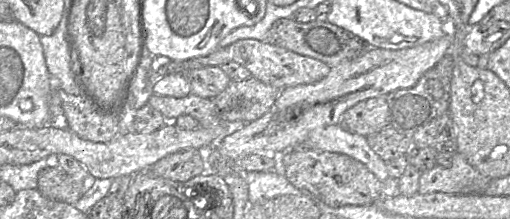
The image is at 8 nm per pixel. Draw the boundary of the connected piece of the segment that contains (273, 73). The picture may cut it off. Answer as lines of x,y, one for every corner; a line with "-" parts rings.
252,38
238,40
223,49
216,49
204,57
191,58
183,61
173,61
167,57
155,58
156,65
151,73
151,83
153,86
160,78
168,74
186,73
192,69
209,66
221,67
229,62
239,63
251,72
253,78
281,90
287,87
318,82
324,79
331,71
331,66
320,60
297,54
266,41

